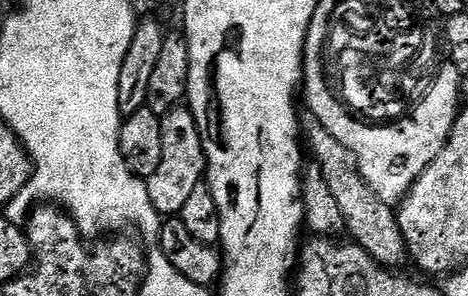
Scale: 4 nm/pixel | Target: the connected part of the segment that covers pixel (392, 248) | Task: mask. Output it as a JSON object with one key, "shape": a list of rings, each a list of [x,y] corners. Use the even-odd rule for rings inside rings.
{"shape":[[[310,119],[307,122],[304,125],[305,144],[309,152],[310,149],[314,152],[313,160],[324,175],[324,183],[328,183],[332,196],[336,198],[336,203],[344,214],[349,240],[368,251],[368,255],[372,255],[378,264],[385,265],[387,269],[397,270],[402,267],[398,265],[407,264],[404,235],[398,226],[398,214],[392,208],[391,202],[380,199],[380,195],[376,195],[376,191],[368,187],[364,175],[360,175],[353,155],[348,147],[344,147],[344,143],[340,143],[340,139],[332,139],[332,135],[328,135],[328,131],[318,121]]]}

